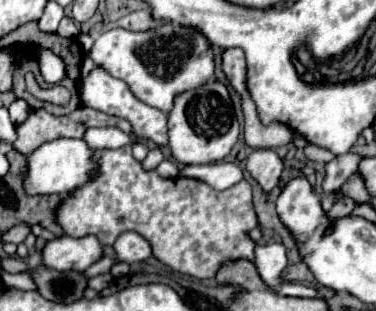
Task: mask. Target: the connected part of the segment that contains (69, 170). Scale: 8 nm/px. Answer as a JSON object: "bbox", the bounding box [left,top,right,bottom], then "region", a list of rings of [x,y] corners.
{"bbox":[23,138,93,194],"region":[[[57,138],[41,144],[35,152],[27,156],[27,166],[23,172],[23,188],[25,194],[69,194],[73,188],[81,186],[89,180],[89,170],[93,168],[93,150],[87,148],[83,140],[73,138]]]}

